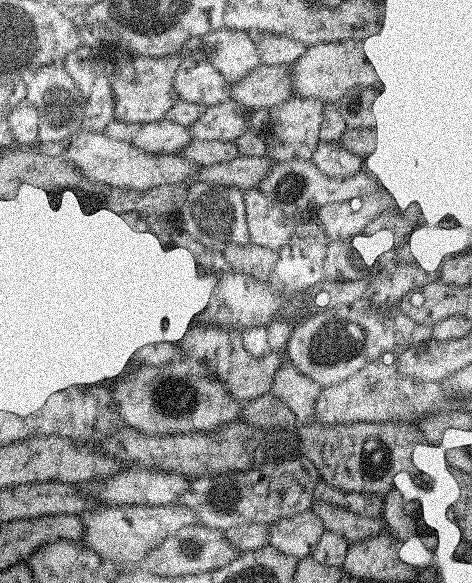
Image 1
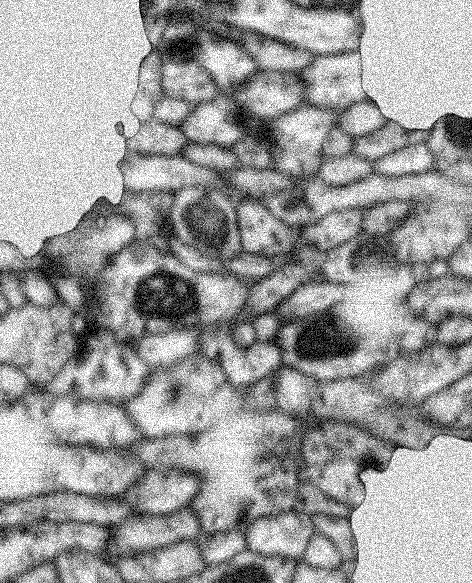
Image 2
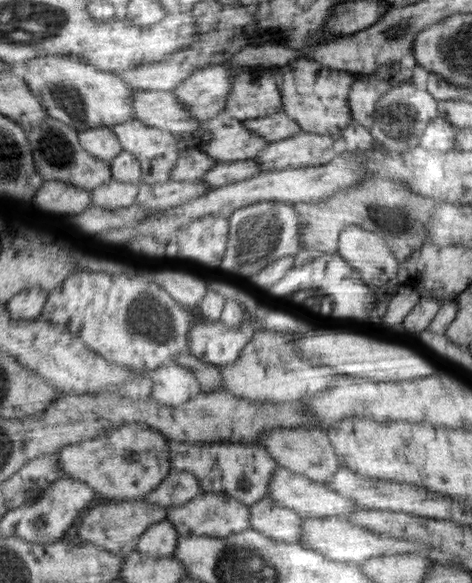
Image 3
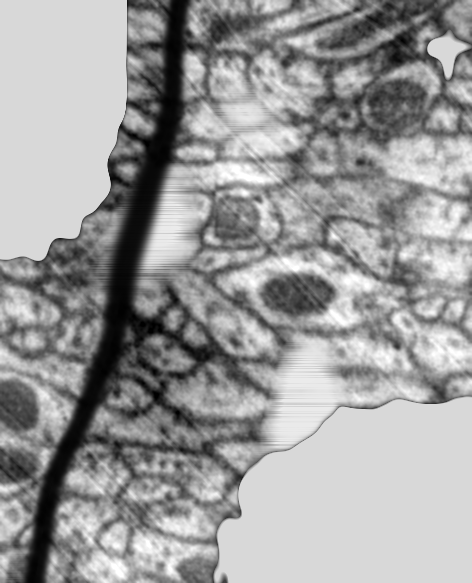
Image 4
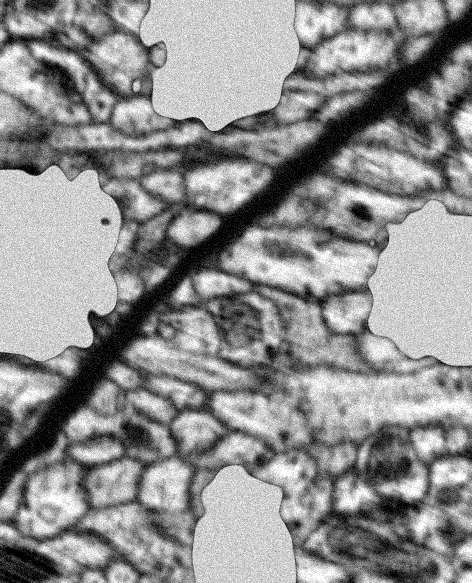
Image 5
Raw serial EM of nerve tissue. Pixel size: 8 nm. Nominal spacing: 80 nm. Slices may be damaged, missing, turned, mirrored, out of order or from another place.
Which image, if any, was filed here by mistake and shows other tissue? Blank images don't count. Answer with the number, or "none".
none

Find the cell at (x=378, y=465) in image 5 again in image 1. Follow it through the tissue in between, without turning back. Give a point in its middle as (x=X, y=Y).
(x=57, y=99)

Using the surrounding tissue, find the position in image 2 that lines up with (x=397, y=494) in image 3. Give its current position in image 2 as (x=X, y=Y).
(x=95, y=509)

